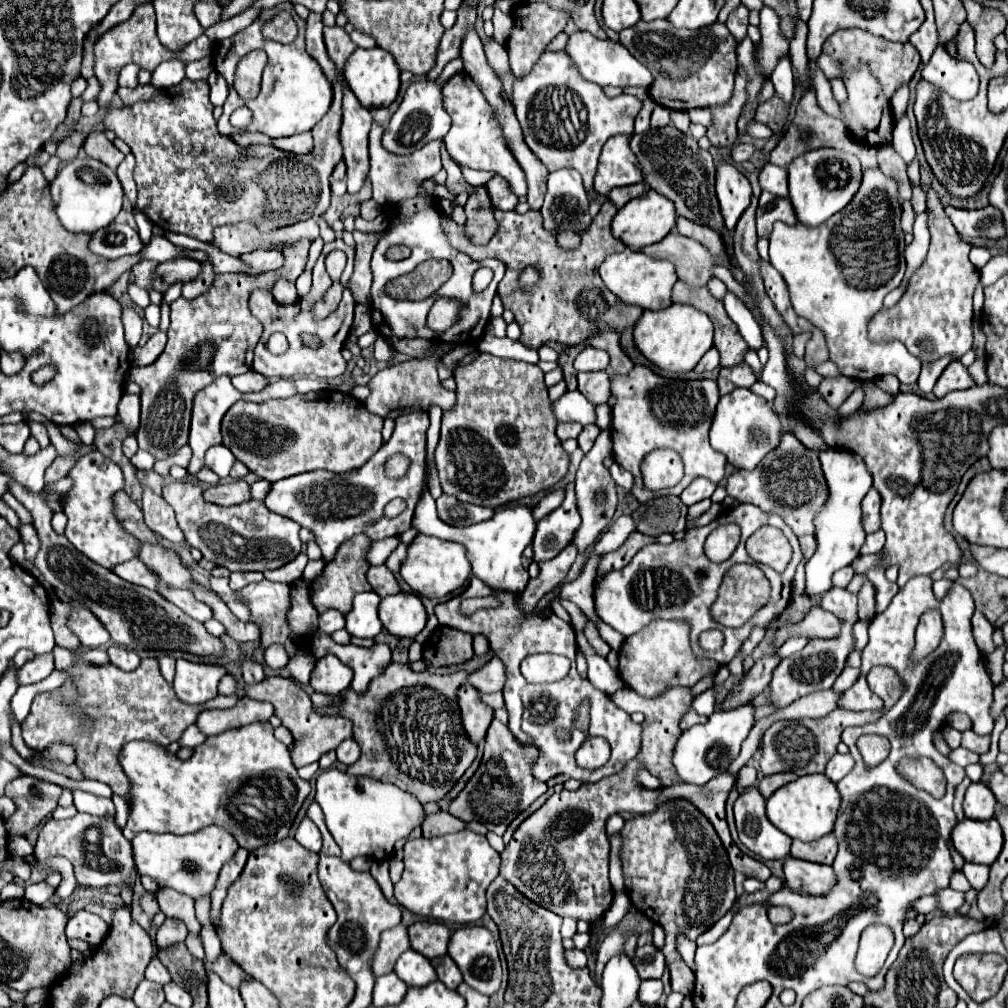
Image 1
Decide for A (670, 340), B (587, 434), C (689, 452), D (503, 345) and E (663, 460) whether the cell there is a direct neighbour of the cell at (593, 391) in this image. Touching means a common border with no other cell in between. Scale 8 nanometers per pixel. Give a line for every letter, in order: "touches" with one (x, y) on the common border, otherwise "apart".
A: apart
B: apart
C: touches (609, 381)
D: apart
E: apart

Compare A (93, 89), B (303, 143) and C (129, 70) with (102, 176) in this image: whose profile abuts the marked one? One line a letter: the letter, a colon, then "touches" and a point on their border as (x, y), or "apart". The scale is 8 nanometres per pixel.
A: apart
B: apart
C: apart

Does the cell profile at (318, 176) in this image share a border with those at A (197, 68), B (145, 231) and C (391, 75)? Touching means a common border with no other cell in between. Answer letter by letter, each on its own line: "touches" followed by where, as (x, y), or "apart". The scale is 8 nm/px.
A: touches (196, 79)
B: touches (145, 215)
C: touches (345, 66)

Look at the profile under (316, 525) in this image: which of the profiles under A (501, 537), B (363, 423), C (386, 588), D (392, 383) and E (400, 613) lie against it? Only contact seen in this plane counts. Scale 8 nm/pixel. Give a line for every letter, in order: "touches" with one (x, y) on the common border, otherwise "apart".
A: touches (419, 497)
B: touches (327, 469)
C: apart
D: touches (411, 412)
E: apart

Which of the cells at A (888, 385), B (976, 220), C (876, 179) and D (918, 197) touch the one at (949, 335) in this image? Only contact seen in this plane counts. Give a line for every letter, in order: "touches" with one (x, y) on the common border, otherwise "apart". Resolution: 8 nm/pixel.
A: apart
B: touches (954, 227)
C: touches (891, 342)
D: touches (926, 201)

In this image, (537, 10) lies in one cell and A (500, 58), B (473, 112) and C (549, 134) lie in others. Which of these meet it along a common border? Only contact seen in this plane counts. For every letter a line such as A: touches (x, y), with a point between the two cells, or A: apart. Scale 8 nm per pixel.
A: touches (508, 57)
B: apart
C: touches (532, 67)

